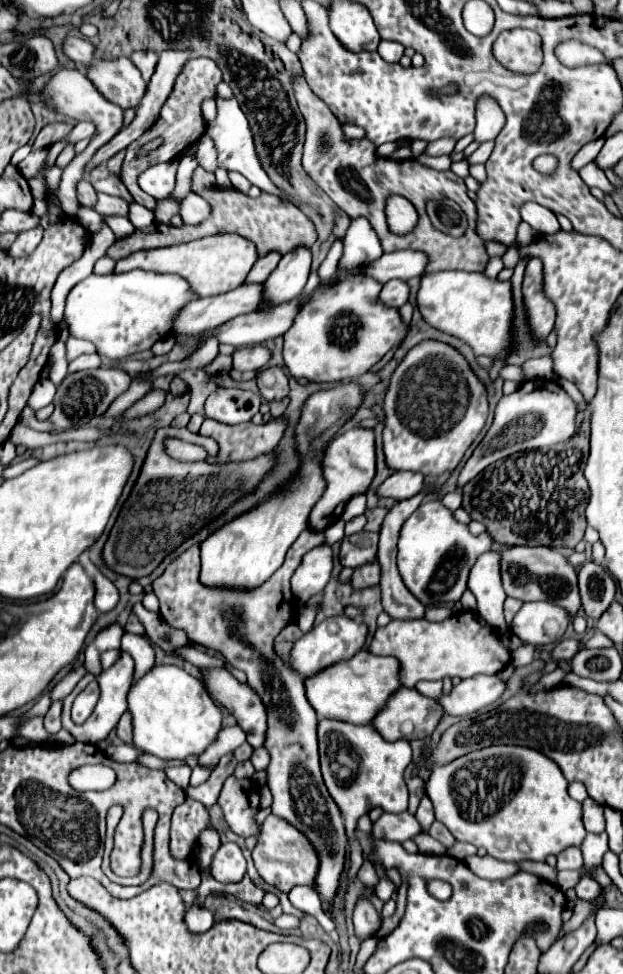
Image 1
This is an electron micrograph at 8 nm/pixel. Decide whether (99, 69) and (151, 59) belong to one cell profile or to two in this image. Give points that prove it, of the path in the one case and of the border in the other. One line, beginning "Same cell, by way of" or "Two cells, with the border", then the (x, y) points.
Two cells, with the border (130, 57), (130, 60), (132, 60), (134, 66), (136, 66), (136, 68), (140, 70), (144, 82), (147, 83)

